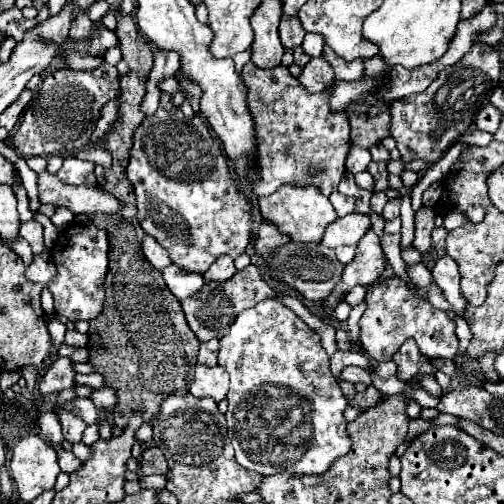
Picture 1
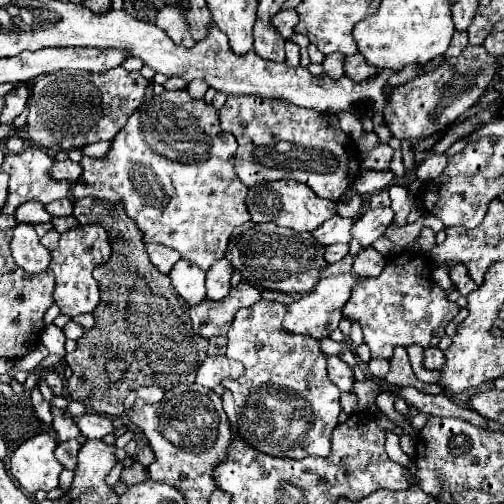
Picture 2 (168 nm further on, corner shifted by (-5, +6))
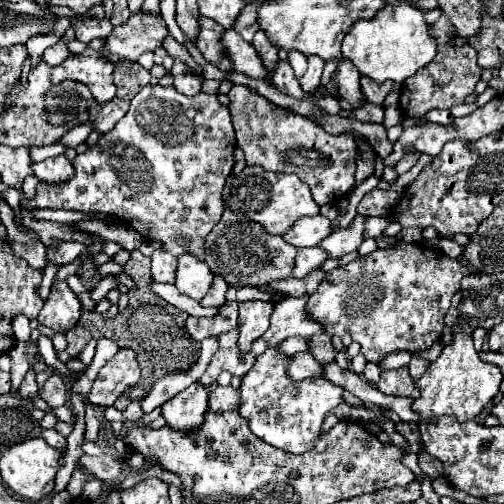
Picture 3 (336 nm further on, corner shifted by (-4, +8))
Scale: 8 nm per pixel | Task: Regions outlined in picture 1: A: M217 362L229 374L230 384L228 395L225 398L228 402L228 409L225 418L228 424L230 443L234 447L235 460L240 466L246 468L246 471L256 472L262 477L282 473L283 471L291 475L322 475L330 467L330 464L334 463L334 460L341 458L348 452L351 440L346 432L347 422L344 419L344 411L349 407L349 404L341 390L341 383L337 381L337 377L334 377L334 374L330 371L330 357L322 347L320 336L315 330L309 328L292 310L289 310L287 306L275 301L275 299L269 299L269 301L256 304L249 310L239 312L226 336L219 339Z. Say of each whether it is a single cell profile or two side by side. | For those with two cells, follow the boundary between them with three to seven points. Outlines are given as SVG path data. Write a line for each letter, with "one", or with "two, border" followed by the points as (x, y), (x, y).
A: one

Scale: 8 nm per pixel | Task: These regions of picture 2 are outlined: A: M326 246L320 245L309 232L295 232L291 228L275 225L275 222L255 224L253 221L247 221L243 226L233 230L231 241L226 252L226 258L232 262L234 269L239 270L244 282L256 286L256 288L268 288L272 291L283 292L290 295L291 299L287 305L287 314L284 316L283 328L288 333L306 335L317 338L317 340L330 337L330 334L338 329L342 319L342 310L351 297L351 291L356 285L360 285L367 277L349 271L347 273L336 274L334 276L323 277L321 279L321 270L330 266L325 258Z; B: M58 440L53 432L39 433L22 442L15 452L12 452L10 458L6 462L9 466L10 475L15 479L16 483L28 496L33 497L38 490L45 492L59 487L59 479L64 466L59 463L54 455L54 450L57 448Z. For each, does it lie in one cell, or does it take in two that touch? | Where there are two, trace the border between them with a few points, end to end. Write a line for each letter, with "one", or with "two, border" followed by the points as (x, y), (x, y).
A: two, border (320, 278), (311, 291), (293, 298)
B: one

